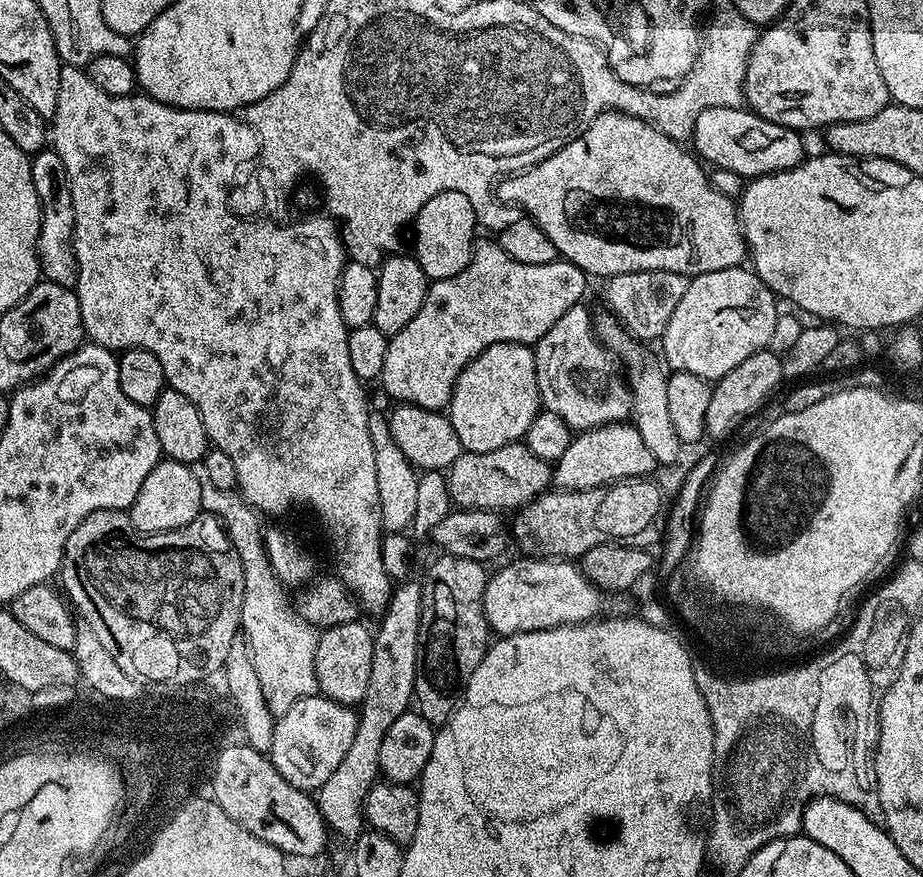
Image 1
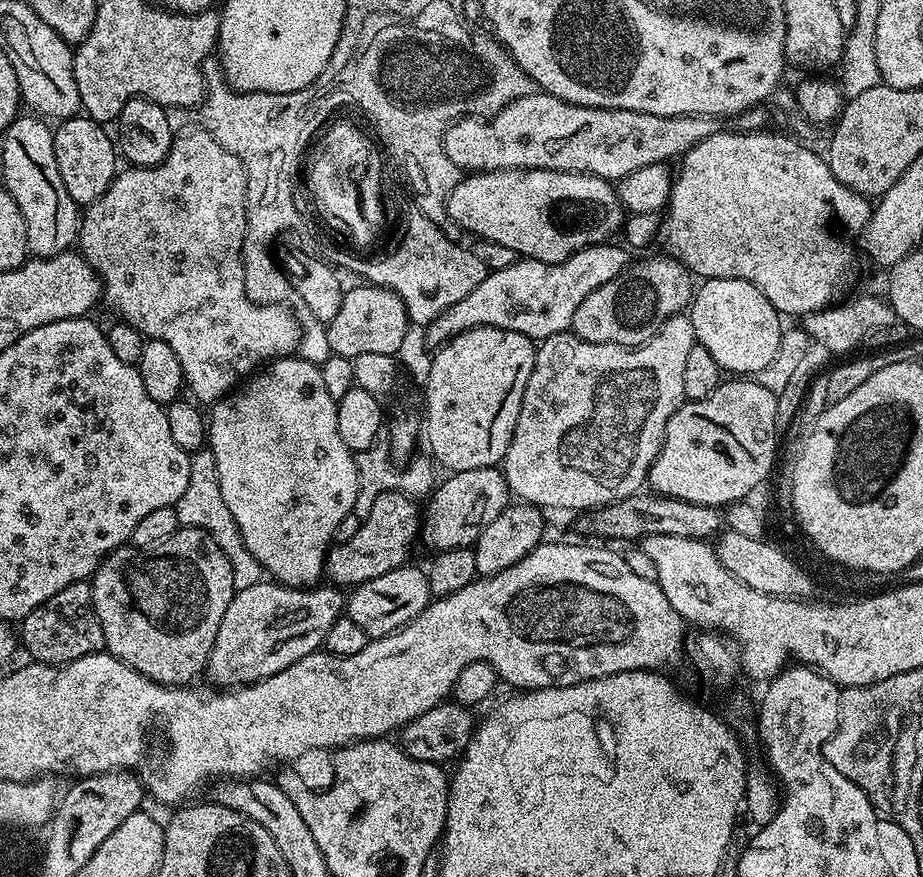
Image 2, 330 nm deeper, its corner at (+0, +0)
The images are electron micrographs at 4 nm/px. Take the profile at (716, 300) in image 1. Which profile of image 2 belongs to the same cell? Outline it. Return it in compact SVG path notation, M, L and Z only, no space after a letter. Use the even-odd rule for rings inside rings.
M722 278L705 279L695 289L690 315L696 343L706 346L714 362L728 374L759 374L770 366L779 352L781 313L750 282Z

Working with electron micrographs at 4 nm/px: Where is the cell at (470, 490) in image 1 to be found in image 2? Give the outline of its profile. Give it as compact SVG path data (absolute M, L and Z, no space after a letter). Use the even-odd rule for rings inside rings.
M389 490L374 498L370 514L360 521L358 534L345 544L337 543L330 552L331 583L336 586L355 586L370 578L382 578L390 570L403 568L409 563L408 555L412 552L412 543L422 532L422 508L413 497L399 491Z

